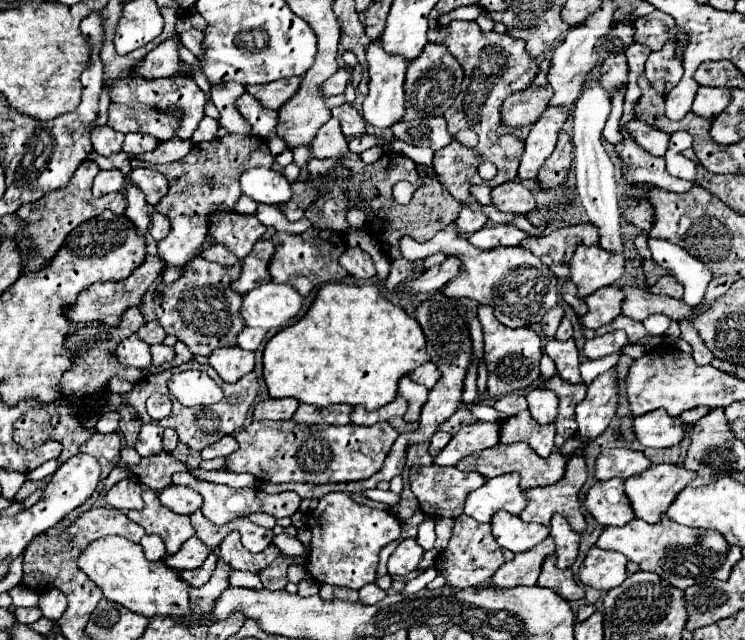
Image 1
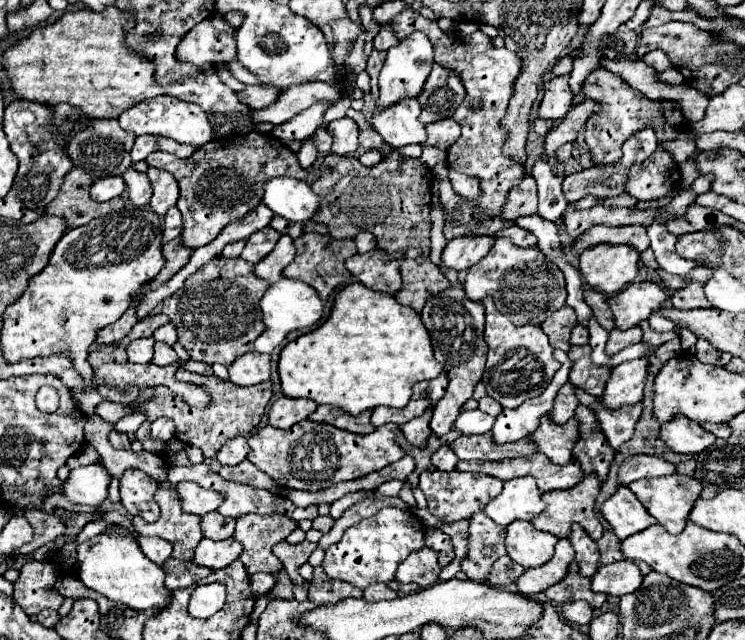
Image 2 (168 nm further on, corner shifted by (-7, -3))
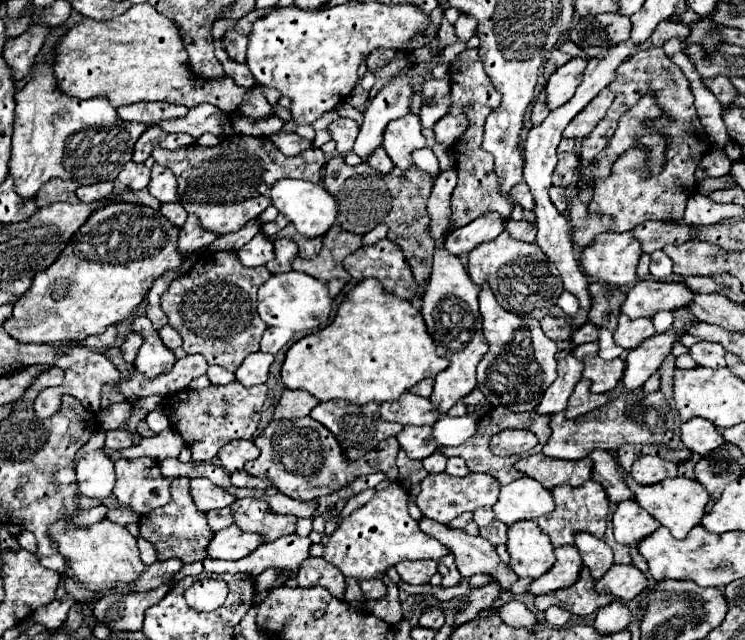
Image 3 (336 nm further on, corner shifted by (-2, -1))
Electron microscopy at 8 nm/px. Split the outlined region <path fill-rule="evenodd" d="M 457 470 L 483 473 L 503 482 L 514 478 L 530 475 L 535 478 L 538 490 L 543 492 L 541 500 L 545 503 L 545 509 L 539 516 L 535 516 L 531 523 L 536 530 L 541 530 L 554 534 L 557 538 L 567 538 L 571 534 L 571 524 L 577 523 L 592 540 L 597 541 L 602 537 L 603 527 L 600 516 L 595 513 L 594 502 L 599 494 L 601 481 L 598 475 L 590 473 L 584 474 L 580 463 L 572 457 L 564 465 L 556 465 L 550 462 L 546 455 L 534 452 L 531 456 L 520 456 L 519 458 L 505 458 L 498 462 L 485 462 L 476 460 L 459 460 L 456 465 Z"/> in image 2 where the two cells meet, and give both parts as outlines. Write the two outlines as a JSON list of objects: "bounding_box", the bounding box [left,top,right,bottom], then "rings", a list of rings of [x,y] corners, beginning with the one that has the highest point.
[{"bounding_box":[456,452,584,492],"rings":[[[534,452],[531,456],[520,456],[519,458],[505,458],[498,462],[485,462],[476,460],[459,460],[456,465],[457,470],[472,472],[472,473],[483,473],[495,478],[499,478],[503,482],[507,480],[513,480],[514,478],[530,475],[535,478],[538,490],[540,492],[550,492],[551,490],[561,490],[572,488],[572,486],[578,485],[584,477],[584,472],[580,463],[572,457],[569,462],[564,465],[556,465],[550,462],[550,459],[546,455],[540,452]]]},{"bounding_box":[531,473,603,541],"rings":[[[590,473],[584,475],[582,481],[572,488],[551,490],[541,495],[545,503],[545,509],[539,516],[535,516],[531,523],[536,530],[554,534],[557,538],[567,538],[571,534],[571,524],[577,523],[592,540],[597,541],[602,537],[603,527],[600,516],[595,513],[594,502],[599,494],[601,481],[598,475]]]}]

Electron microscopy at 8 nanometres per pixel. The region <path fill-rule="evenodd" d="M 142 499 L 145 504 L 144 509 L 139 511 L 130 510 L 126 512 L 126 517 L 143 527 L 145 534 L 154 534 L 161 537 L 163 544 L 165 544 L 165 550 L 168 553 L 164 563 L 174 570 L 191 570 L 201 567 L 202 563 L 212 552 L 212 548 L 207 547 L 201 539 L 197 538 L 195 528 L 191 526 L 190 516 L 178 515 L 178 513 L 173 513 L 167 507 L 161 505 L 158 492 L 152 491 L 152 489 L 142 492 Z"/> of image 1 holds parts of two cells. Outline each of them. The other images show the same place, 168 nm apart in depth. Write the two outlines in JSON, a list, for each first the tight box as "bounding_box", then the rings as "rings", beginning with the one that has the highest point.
[{"bounding_box":[126,489,196,555],"rings":[[[152,489],[144,491],[142,499],[144,509],[130,510],[126,512],[126,517],[143,527],[145,534],[159,535],[168,555],[177,553],[187,539],[196,535],[195,528],[191,526],[190,516],[178,515],[161,505],[158,492]]]},{"bounding_box":[164,535,212,570],"rings":[[[192,535],[183,543],[177,553],[166,556],[164,563],[174,570],[197,569],[197,567],[201,567],[211,552],[212,548],[207,547],[196,535]]]}]

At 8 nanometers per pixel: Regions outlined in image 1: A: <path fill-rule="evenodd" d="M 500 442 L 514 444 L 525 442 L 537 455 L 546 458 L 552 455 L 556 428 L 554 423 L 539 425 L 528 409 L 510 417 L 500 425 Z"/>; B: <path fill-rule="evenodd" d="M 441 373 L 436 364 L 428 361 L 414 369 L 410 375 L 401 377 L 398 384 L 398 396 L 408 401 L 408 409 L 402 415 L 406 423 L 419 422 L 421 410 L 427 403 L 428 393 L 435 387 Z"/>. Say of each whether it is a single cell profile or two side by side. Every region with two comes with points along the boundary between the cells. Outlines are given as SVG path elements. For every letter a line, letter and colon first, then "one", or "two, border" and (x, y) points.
A: one
B: two, border (409, 375), (415, 382), (430, 389)

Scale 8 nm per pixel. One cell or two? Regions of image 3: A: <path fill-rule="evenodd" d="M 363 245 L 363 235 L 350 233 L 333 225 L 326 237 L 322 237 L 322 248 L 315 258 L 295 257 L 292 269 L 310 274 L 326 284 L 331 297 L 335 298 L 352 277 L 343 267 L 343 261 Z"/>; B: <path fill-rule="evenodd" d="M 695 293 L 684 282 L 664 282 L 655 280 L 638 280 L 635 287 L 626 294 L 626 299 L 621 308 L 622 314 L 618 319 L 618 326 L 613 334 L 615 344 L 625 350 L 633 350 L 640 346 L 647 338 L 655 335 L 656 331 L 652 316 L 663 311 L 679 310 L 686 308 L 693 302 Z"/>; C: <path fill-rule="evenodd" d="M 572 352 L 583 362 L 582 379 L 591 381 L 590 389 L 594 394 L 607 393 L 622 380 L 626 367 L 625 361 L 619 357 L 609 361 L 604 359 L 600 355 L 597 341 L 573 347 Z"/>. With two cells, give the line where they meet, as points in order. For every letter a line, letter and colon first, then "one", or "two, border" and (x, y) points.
A: one
B: two, border (622, 314), (624, 313), (632, 318), (651, 317)
C: one

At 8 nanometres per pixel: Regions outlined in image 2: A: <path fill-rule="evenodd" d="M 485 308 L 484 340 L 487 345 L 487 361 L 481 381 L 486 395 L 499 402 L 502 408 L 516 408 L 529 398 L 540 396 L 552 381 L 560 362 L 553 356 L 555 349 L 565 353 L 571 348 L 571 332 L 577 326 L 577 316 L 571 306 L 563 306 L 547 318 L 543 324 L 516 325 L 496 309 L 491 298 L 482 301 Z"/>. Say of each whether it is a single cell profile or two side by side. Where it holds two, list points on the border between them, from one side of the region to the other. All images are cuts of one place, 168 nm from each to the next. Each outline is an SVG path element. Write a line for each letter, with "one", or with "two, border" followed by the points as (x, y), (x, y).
A: two, border (540, 325), (547, 336), (549, 344), (554, 349)

